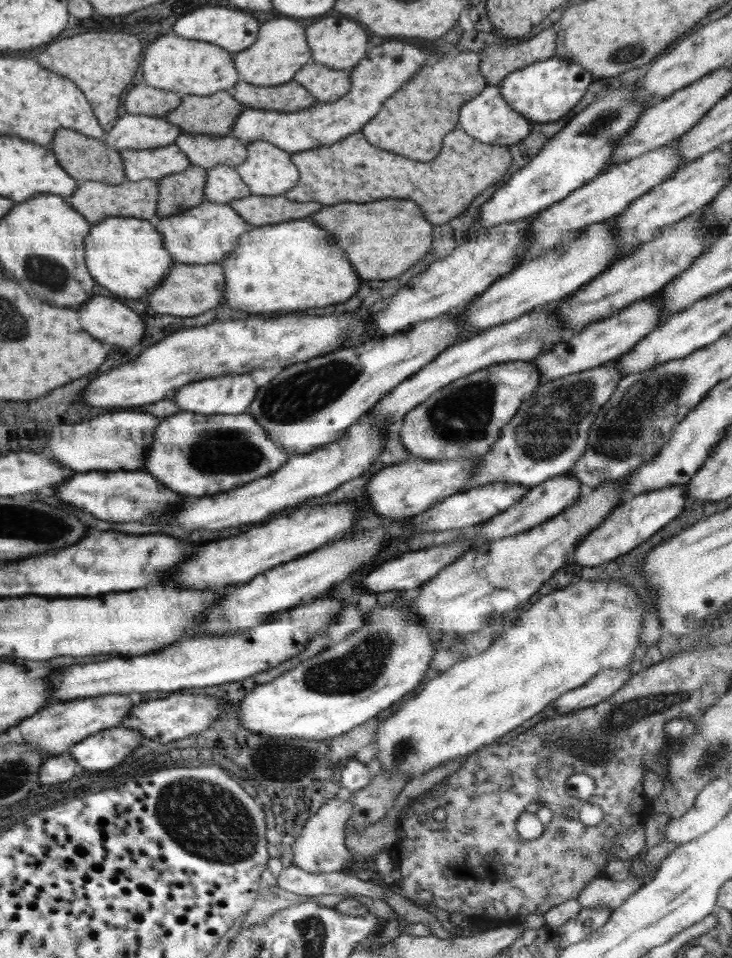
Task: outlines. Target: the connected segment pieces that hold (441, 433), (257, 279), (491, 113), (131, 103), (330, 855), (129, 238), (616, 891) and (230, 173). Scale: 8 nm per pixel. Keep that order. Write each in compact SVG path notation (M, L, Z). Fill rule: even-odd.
M510 361L487 366L486 368L477 370L464 378L459 378L454 382L450 382L449 385L446 385L443 389L439 389L437 392L434 392L428 399L426 399L426 401L421 402L418 406L416 406L416 408L414 408L414 410L411 410L401 420L403 425L399 430L399 436L397 438L404 445L407 453L410 453L411 456L416 459L426 459L430 461L454 461L462 457L480 458L485 456L485 454L491 449L493 442L496 442L500 438L502 427L510 422L510 419L518 412L519 406L528 401L528 399L534 395L534 392L536 392L536 390L539 388L539 385L540 373L533 361Z
M308 218L288 222L273 223L254 227L242 234L238 248L235 248L222 262L226 276L224 298L232 308L246 312L276 312L276 310L304 310L304 308L324 308L350 300L358 292L359 278L348 262L344 250L334 246L332 236L314 226Z
M487 85L478 96L471 98L460 110L460 128L472 138L486 142L487 145L507 147L524 140L531 133L531 121L514 110L500 94L496 85Z
M142 82L130 89L124 101L124 108L128 114L164 117L181 103L181 97L174 91L160 90Z
M350 792L342 793L331 798L318 810L308 822L305 822L300 836L295 839L293 844L293 862L297 867L307 870L310 874L322 874L338 872L345 867L354 855L348 851L344 841L348 830L352 806L348 802Z
M118 216L92 224L85 240L85 262L90 275L104 293L118 299L132 300L143 300L147 294L158 289L173 264L162 233L158 232L153 221Z
M606 876L594 878L592 882L577 896L577 901L583 909L608 907L610 911L618 908L630 895L640 890L643 882L636 879L626 879L623 882L613 882Z
M218 165L207 169L204 194L205 201L229 204L233 200L250 196L251 192L235 167Z

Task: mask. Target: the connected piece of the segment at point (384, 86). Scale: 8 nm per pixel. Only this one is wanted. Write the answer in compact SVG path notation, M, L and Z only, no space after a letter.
M392 39L376 48L369 48L366 56L351 69L351 89L342 98L334 102L316 101L305 110L293 112L245 108L237 116L230 134L245 147L251 142L266 140L289 153L334 144L358 132L368 120L372 120L382 108L384 100L404 86L414 72L422 70L431 56L430 48Z

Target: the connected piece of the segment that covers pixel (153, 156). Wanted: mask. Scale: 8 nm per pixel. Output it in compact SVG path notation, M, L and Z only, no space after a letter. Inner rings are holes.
M175 143L156 149L124 149L120 150L119 154L124 160L125 177L130 182L144 179L159 180L182 172L191 165L188 157Z

